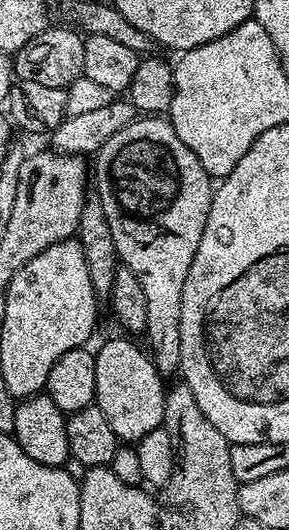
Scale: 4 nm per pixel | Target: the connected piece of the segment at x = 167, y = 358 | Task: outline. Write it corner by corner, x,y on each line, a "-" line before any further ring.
136,117
129,125
125,125
125,129
121,129
121,133
113,133
113,137
109,137
109,141
105,141
103,148
94,156
93,187
98,194
101,205
105,205
105,218
109,220
109,229
113,233
113,245
115,246
118,262
131,270
133,277
137,277
137,282
141,284
141,289
145,293
146,320
143,333
149,343
147,349
150,357
154,361
159,374
169,377
171,373
176,374
179,368
181,355
181,289
185,289
185,277
189,277
189,265
193,265
193,257
197,257
197,245
201,245
201,233
205,233
205,221
209,217
209,205
213,194
212,176
205,173
201,161
197,161
197,157
193,157
193,149
189,149
189,145
185,145
185,141
181,141
181,137
177,137
173,125
166,118

